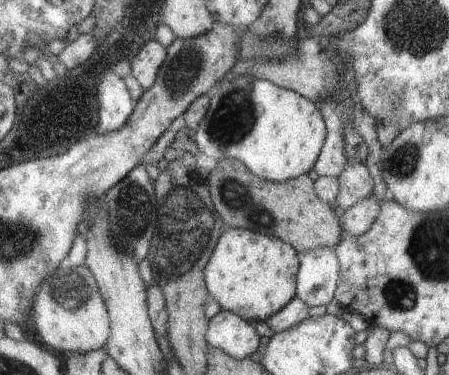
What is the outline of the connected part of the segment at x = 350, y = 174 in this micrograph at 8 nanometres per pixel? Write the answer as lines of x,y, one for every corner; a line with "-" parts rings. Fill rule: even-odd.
364,163
347,164
338,175
338,194
333,203
334,207
340,212
360,199
371,196
373,185

